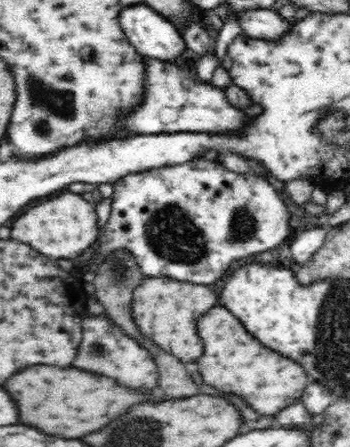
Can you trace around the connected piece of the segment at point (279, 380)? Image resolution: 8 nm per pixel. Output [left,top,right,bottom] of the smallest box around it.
[198,306,306,414]

